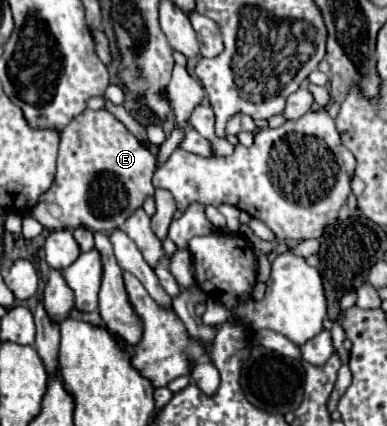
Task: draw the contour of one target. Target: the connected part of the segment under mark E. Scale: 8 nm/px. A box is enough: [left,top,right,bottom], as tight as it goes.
[27,109,157,233]

